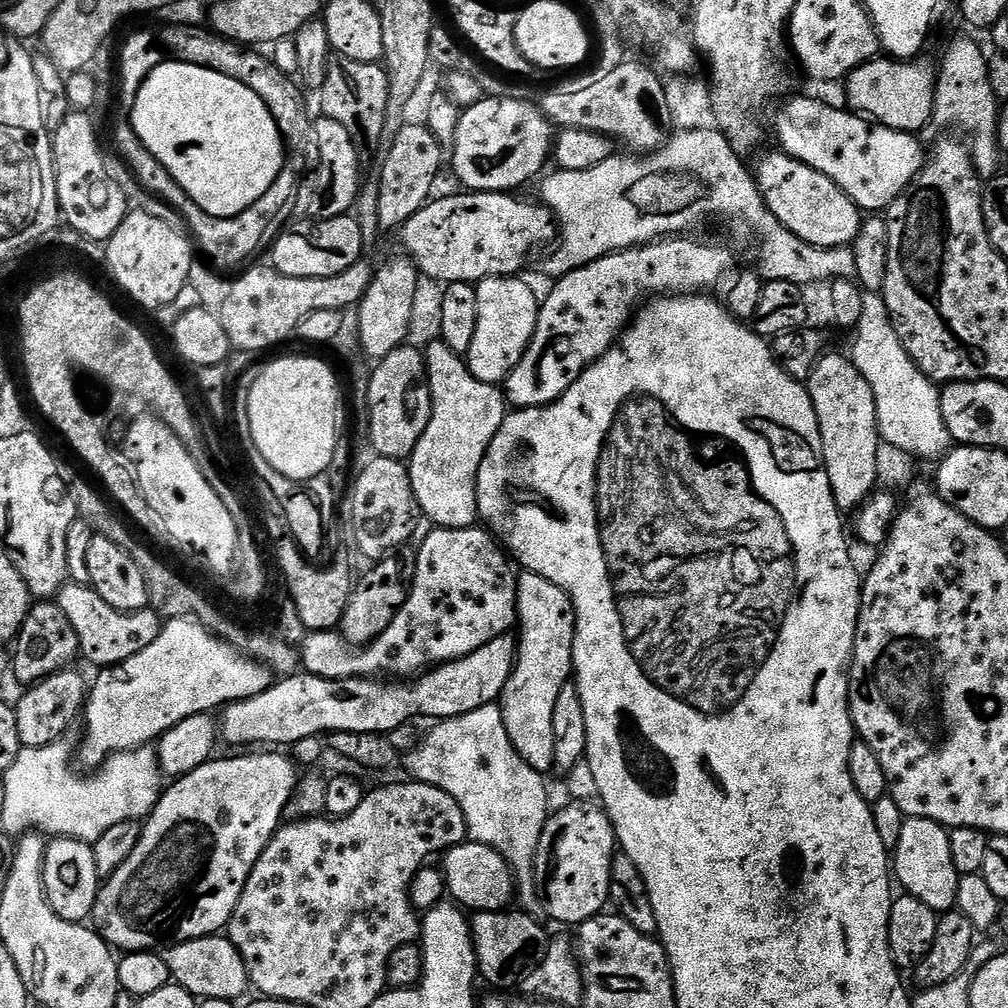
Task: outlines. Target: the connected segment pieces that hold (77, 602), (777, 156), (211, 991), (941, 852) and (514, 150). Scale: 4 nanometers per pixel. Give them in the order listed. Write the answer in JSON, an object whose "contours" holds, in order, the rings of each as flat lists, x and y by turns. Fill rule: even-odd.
{"contours":[[[88,584,64,585,60,590,58,603,62,614,74,626,74,634,78,634,80,656,93,664,93,669,113,668,116,664,126,662,126,658,134,658,138,650,146,650,154,638,158,638,162,627,162,619,153,610,143,612,119,612,114,606,106,606,102,598]],[[775,150,754,164,756,185,770,214,790,234,802,238,815,248,847,248,858,238,861,209,842,191,830,182,826,174,806,166,801,160,788,156,783,150]],[[217,934,206,938,194,938,181,944,174,944,163,949,162,955,166,966,170,966,170,974,175,983,182,985,191,996,206,1000,231,1000,239,1001,238,998,244,991,249,991,250,981,248,971,242,962,242,954,232,945,227,935]],[[921,816,905,819,902,834,898,837,898,846,894,849,894,880,905,893,918,902,926,902,930,910,938,914,951,912,957,907,962,877,954,866,950,854,949,829,943,824,927,820]],[[492,96,489,100,488,97,481,98,477,104,461,111,460,121,450,145,450,164,452,160,452,168,456,171,457,178,465,184,463,187,467,191,512,194,520,190,516,188,522,187,527,180,535,181,545,171,544,163,549,163,553,143,554,126,543,116,535,103,511,100,508,96]]]}

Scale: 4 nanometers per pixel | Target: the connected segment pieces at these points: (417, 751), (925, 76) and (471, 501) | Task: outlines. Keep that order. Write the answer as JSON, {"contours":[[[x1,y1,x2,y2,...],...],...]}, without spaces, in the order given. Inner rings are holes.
{"contours":[[[487,704,470,714,441,720,432,726,428,737,419,744,420,741,406,756,408,772,412,775,409,777,450,794,450,798,458,802,466,818,467,839,490,846,495,852,502,854,508,869,512,871,514,900,519,911,525,912,530,918,543,921,544,907,536,889,536,851,542,838,542,830,547,826,550,815,548,788,544,785,545,777,535,772,518,754,518,750,514,750,514,742,510,742,510,734,506,734,506,726,499,707,496,704]],[[877,58,869,60,855,71,848,74,844,86,846,96,853,111,872,117,877,123,885,125,896,132,919,133,932,118,934,106,934,87,936,70,930,66,924,58,913,61,894,61,890,58]],[[436,338,424,352,424,366,428,389,432,395,432,413,430,422,410,457,412,485,416,503,423,515,442,528,470,528,477,523,476,479,482,458,506,415,506,396,497,385,483,384,470,374,467,363]]]}

